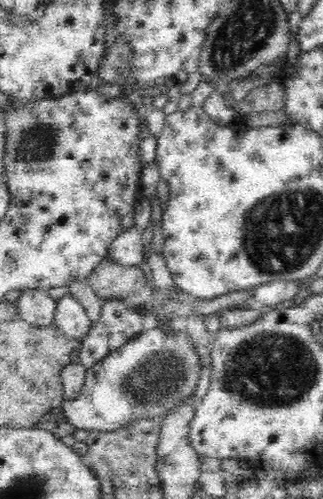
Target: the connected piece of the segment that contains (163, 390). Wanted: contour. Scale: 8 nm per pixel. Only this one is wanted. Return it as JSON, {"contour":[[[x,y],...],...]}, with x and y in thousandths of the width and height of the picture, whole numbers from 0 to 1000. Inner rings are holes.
{"contour":[[[495,653],[406,677],[269,739],[248,790],[186,810],[192,836],[232,860],[365,862],[421,834],[514,830],[613,766],[619,727],[576,661],[508,671]]]}

